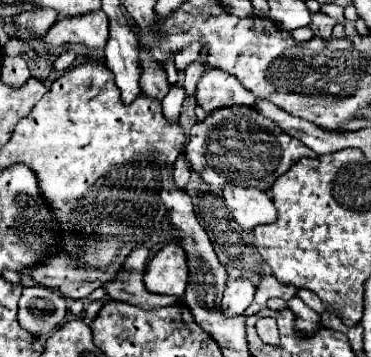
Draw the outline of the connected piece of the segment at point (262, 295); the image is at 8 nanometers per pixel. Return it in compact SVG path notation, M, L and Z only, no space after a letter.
M262 276L262 278L260 278L260 286L258 286L258 290L256 290L256 298L254 298L254 302L246 308L243 314L244 316L256 314L256 312L264 306L264 302L270 300L270 298L290 300L290 298L294 298L296 294L298 294L298 290L296 290L294 286L280 284L274 276Z

